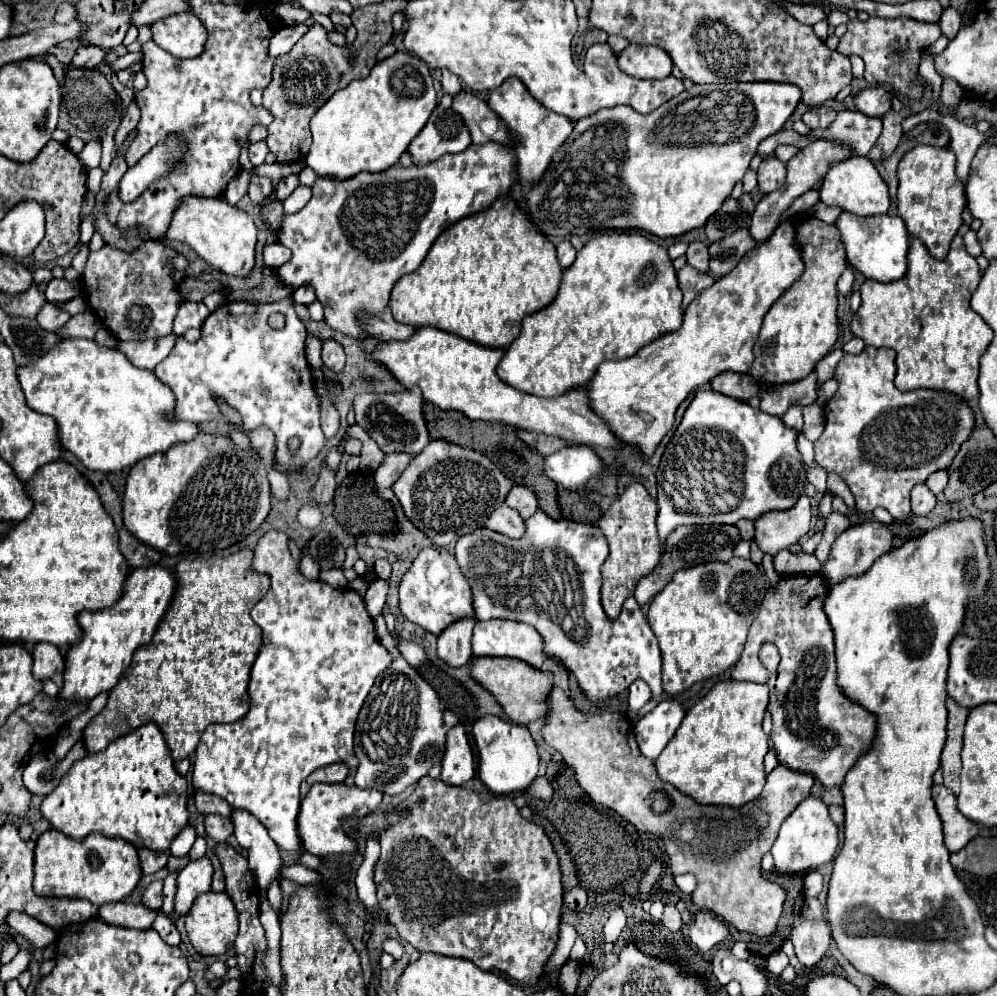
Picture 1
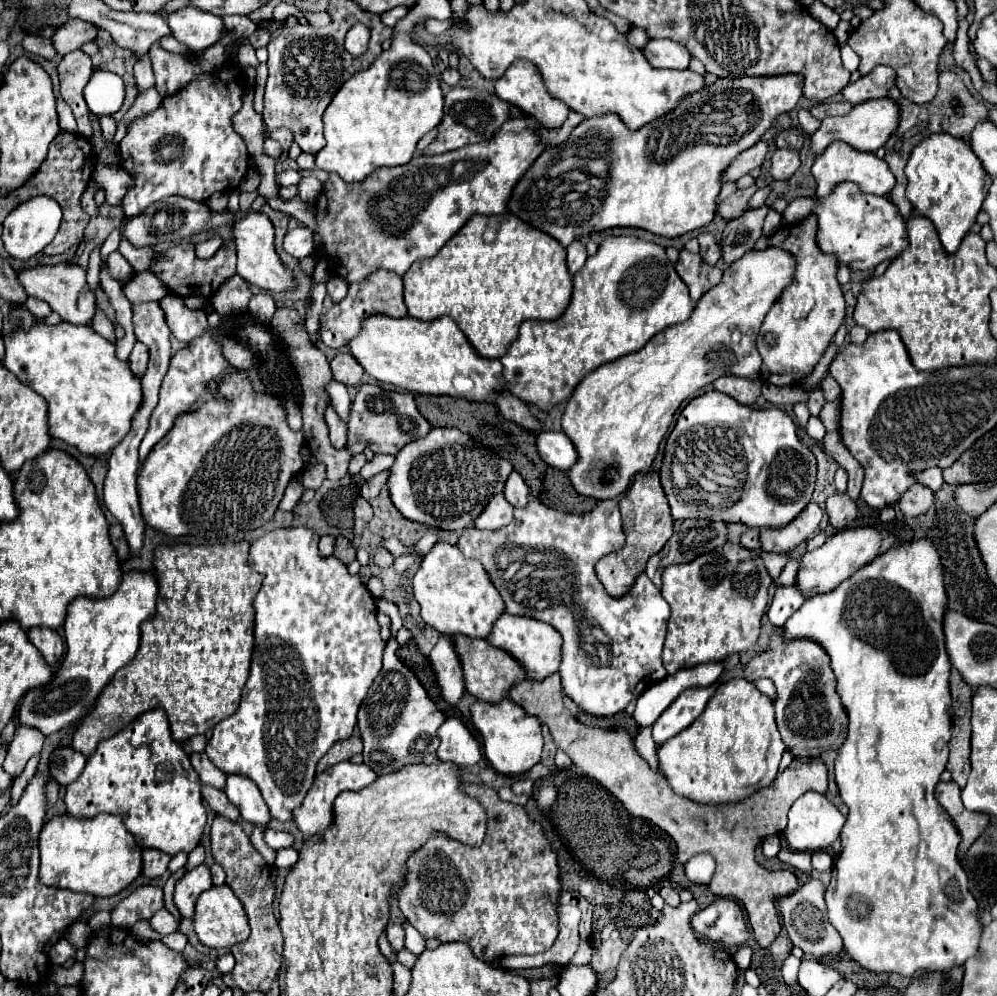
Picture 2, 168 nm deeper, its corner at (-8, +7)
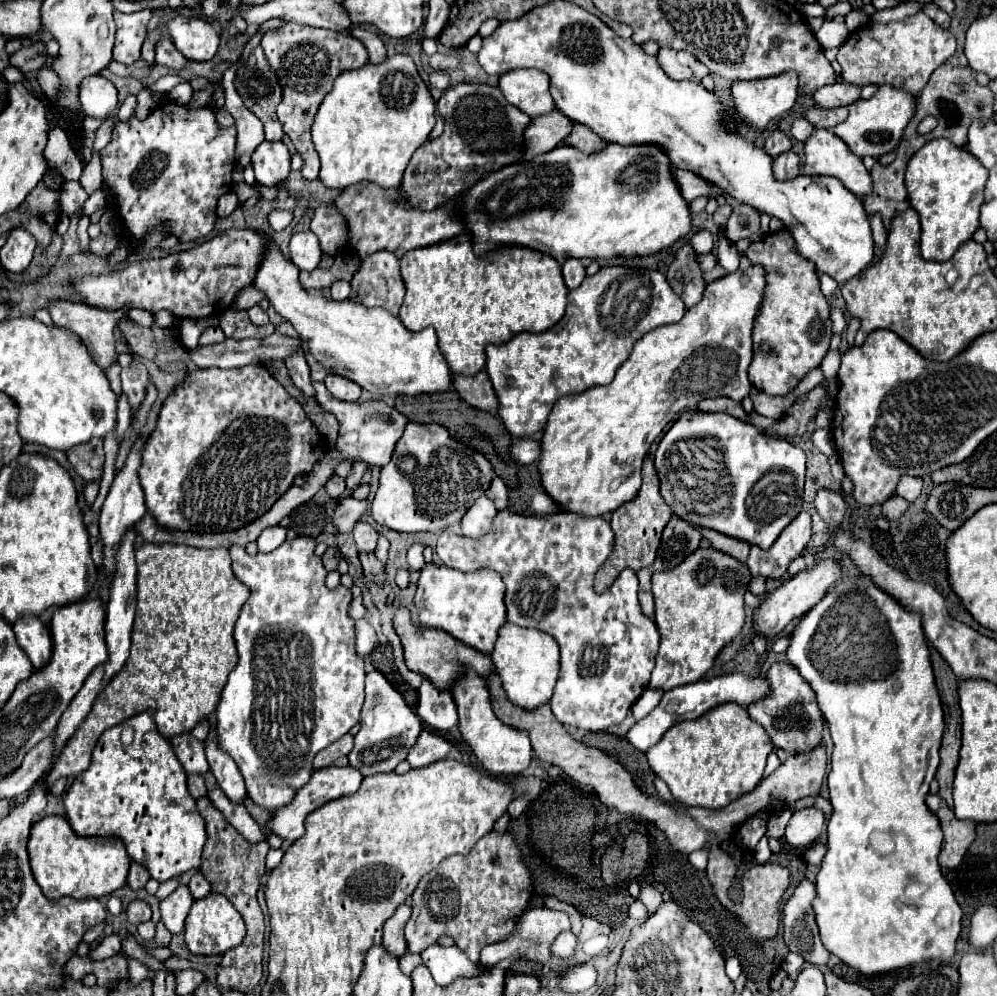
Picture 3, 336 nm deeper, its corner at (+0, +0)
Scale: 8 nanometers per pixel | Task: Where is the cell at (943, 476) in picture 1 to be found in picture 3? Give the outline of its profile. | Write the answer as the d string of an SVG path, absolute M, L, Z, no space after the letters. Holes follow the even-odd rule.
M902 476L900 478L900 482L898 482L898 486L896 486L896 496L900 496L900 498L904 498L906 502L914 502L918 496L920 496L920 492L922 492L922 480L920 478L914 478L914 476Z

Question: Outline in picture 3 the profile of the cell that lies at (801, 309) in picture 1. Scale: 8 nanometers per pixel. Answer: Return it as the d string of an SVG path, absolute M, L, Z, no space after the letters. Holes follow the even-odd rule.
M788 230L766 234L762 240L752 242L746 250L746 258L752 266L762 266L766 272L764 300L752 330L754 358L748 370L750 382L764 394L786 396L812 368L818 368L828 354L832 338L830 306L820 292L814 264L800 258Z

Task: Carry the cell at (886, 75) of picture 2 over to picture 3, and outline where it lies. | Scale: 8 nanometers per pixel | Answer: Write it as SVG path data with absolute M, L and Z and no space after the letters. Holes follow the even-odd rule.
M848 82L842 84L830 84L818 88L818 92L812 94L814 102L822 108L838 108L838 106L848 106L860 98L860 88L852 86Z

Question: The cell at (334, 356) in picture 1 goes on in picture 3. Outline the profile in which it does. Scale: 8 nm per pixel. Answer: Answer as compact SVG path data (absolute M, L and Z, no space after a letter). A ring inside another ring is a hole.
M334 374L326 376L324 384L326 384L326 388L330 390L330 394L332 394L334 398L344 400L344 402L356 402L356 400L360 398L360 394L362 394L362 388L360 388L358 384L350 382L350 380L346 380L346 378L334 376Z

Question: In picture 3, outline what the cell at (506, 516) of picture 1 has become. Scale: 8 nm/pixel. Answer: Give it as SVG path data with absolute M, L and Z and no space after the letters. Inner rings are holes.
M486 496L478 498L478 502L474 502L474 506L470 506L470 510L466 512L466 516L460 522L462 534L470 536L470 538L484 536L490 530L496 514L498 514L498 510L494 508L494 502L490 502Z

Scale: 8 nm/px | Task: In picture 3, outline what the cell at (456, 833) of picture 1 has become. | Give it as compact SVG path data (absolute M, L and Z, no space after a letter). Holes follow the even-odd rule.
M490 832L466 856L450 856L426 874L412 894L412 918L406 924L408 952L420 954L440 936L450 936L472 962L486 944L504 940L524 914L532 896L530 872L510 832Z

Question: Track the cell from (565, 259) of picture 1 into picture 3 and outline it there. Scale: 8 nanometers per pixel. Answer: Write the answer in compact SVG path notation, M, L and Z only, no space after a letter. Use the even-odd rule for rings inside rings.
M570 258L562 266L562 276L564 276L564 282L566 282L568 290L574 290L574 288L578 288L582 284L582 280L586 276L586 270L584 270L584 266L582 266L580 260Z

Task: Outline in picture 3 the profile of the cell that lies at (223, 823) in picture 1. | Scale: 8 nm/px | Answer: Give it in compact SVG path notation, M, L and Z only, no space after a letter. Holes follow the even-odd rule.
M188 774L188 790L194 798L206 796L206 786L204 786L204 776L202 774Z

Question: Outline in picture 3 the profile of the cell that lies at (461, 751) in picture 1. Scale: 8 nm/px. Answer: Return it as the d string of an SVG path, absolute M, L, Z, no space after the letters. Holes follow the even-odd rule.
M422 730L416 744L408 750L408 764L412 768L422 768L422 766L428 766L432 762L438 762L442 758L448 756L448 752L452 750L452 744L434 734L434 732L428 732L428 730Z

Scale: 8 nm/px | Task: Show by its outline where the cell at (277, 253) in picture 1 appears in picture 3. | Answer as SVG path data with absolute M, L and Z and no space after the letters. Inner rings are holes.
M314 232L294 234L290 240L290 260L300 270L316 270L322 260L322 250Z

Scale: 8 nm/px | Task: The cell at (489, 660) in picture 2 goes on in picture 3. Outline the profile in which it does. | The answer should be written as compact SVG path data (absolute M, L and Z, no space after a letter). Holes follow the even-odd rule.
M400 608L394 614L392 624L394 624L396 634L400 636L402 650L404 650L404 662L406 662L408 670L418 672L422 678L430 680L438 690L448 690L450 684L454 682L454 678L458 678L466 666L474 668L482 678L488 678L490 672L494 670L490 656L478 654L478 650L474 650L470 646L462 646L462 642L458 642L456 638L450 638L450 634L446 634L444 630L414 626L408 608Z

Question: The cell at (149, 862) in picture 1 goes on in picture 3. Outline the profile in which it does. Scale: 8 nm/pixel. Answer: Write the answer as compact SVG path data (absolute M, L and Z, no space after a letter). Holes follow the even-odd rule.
M132 862L130 872L128 872L128 886L130 886L132 890L140 890L140 888L144 888L144 886L146 886L146 882L148 882L148 880L150 880L148 870L146 870L142 864Z

